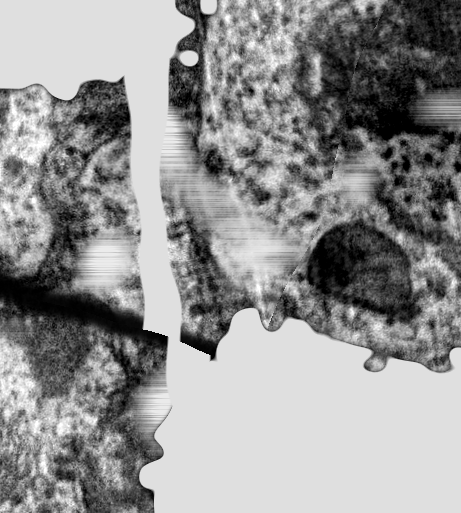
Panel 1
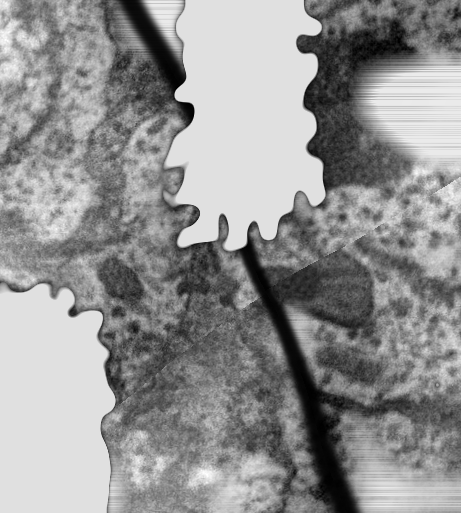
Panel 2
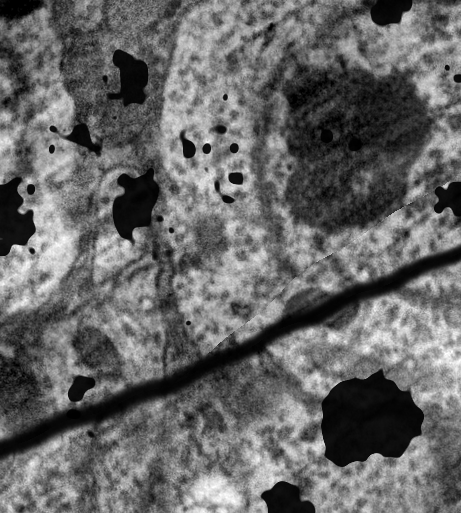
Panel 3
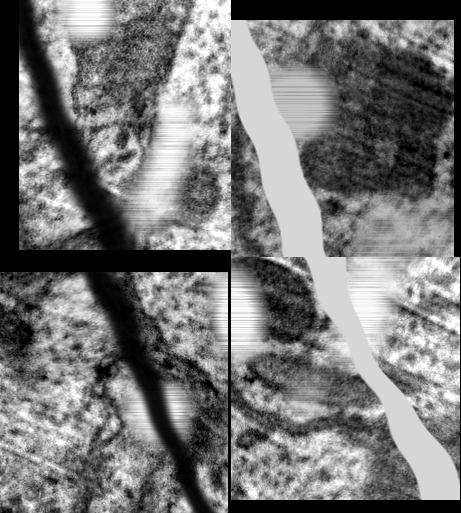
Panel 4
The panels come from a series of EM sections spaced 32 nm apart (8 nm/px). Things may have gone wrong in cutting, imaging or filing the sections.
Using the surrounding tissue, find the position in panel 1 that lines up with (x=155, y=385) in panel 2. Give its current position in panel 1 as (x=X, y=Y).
(x=129, y=384)

